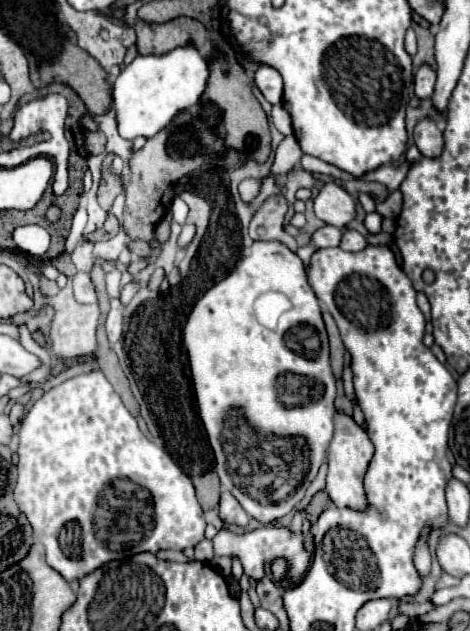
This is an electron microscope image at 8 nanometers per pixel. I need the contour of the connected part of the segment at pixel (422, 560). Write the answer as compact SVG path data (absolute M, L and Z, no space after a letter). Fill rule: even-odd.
M429 528L423 530L423 536L421 540L417 542L415 546L415 554L413 554L413 562L415 562L415 568L421 576L427 576L427 572L431 570L431 556L429 556L429 546L427 546L427 538L425 538L425 532Z

